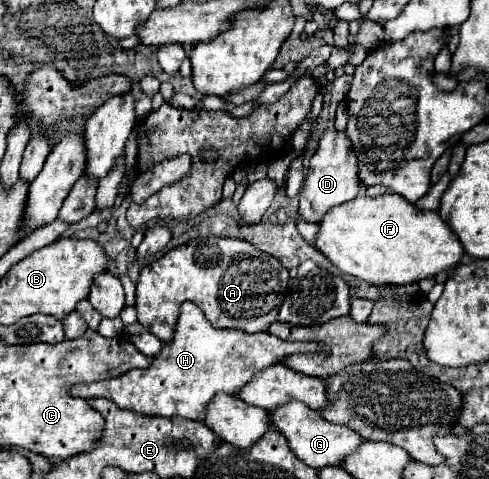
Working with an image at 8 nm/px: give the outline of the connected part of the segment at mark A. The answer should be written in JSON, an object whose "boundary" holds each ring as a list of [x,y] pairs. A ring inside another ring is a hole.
{"boundary":[[[197,237],[191,239],[185,245],[179,245],[171,251],[167,251],[163,257],[155,259],[147,269],[141,269],[137,289],[135,289],[135,309],[137,309],[137,321],[151,331],[155,337],[159,337],[163,343],[173,337],[177,311],[183,301],[193,301],[197,307],[203,309],[205,319],[215,329],[237,329],[245,333],[257,333],[263,331],[269,323],[277,321],[279,307],[285,299],[289,281],[289,271],[281,265],[279,259],[275,259],[269,253],[259,251],[255,245],[235,239],[235,237]]]}

